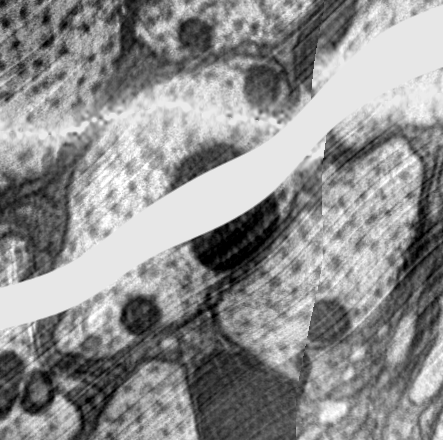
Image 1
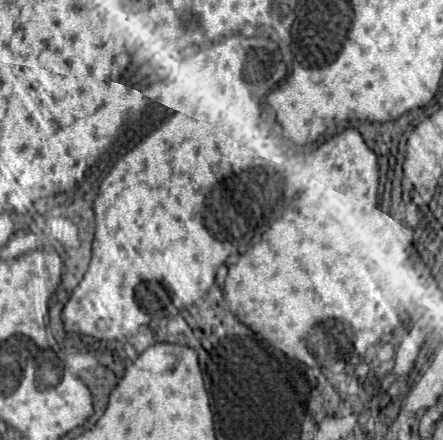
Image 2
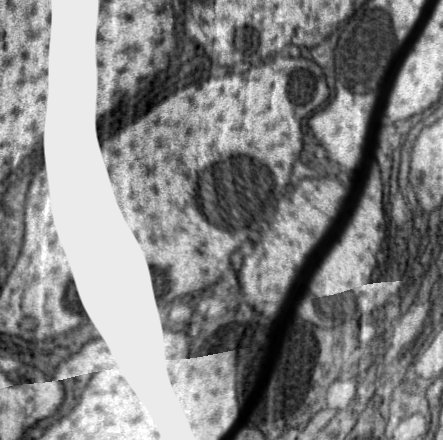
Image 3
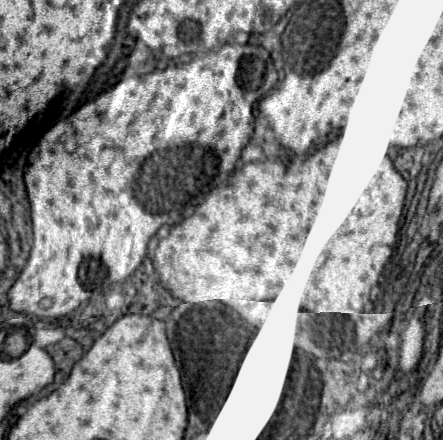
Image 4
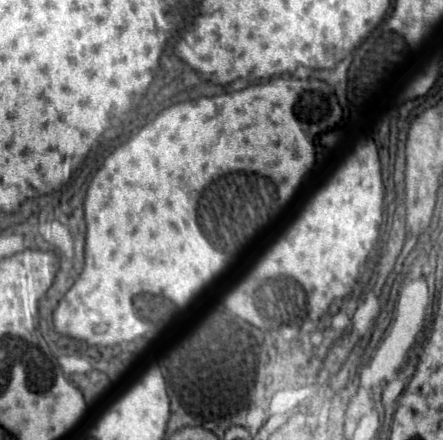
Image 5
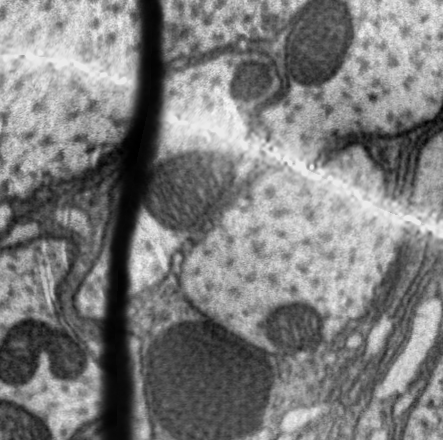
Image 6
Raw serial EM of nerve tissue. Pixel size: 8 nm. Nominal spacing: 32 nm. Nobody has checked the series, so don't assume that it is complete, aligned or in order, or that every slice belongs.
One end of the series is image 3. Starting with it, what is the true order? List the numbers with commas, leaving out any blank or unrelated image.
3, 1, 4, 2, 6, 5

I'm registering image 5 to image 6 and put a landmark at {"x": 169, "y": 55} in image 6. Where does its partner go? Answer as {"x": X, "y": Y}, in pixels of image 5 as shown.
{"x": 228, "y": 75}

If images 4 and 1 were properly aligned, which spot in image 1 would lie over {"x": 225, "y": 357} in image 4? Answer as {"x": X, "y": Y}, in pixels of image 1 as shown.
{"x": 242, "y": 398}

